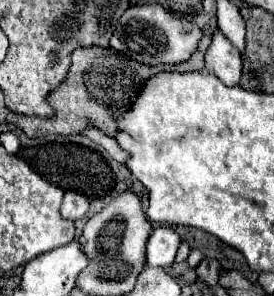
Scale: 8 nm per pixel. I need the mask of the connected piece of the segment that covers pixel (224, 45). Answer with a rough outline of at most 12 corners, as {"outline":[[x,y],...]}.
{"outline":[[220,31],[206,51],[206,69],[238,85],[242,57]]}

